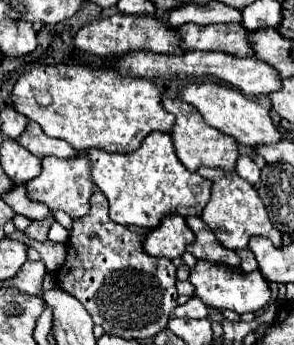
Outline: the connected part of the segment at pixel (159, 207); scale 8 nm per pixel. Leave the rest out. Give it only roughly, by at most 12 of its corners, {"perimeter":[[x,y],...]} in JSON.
{"perimeter":[[171,136],[139,150],[87,150],[111,220],[157,228],[201,216],[211,182],[189,172]]}

